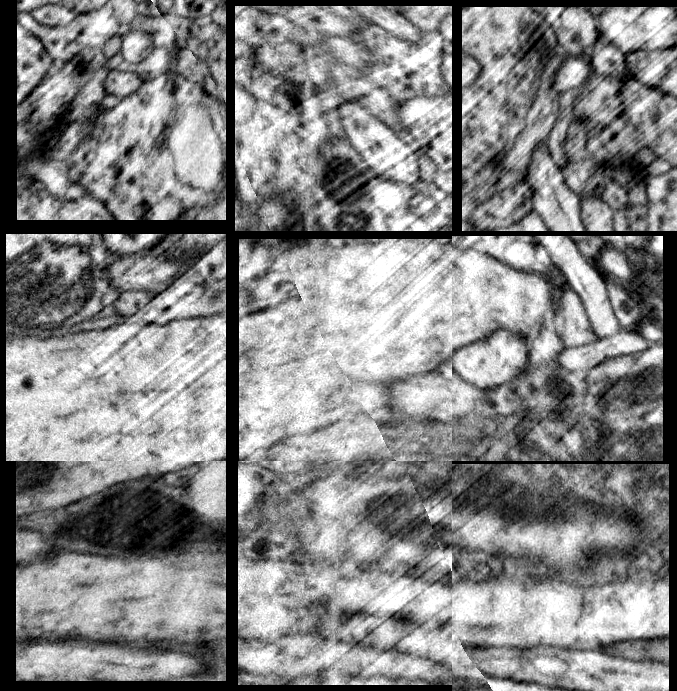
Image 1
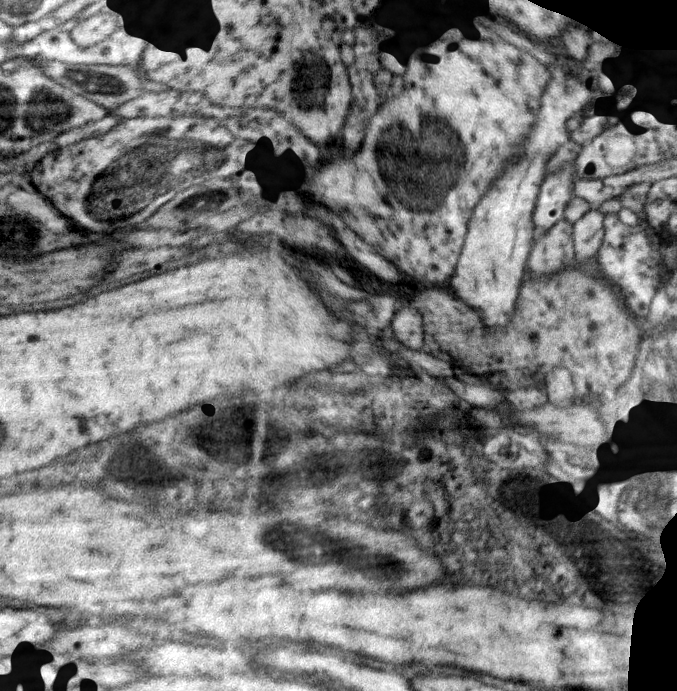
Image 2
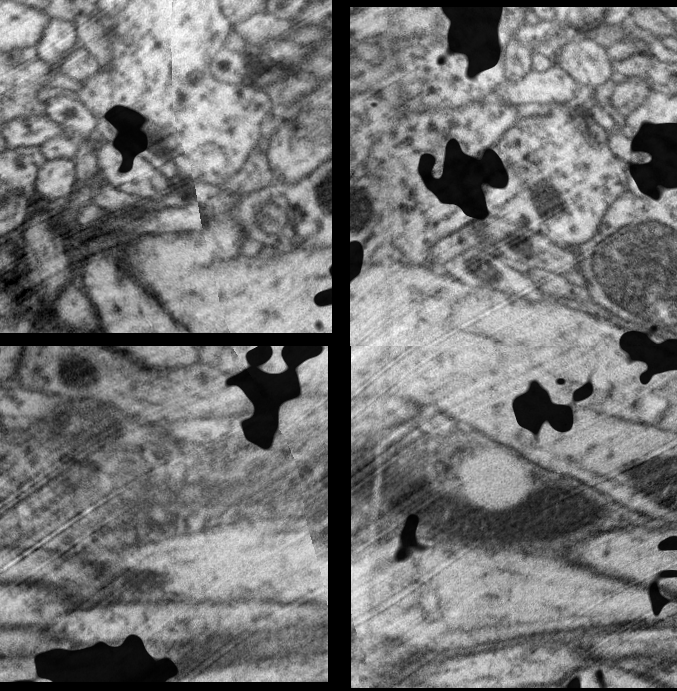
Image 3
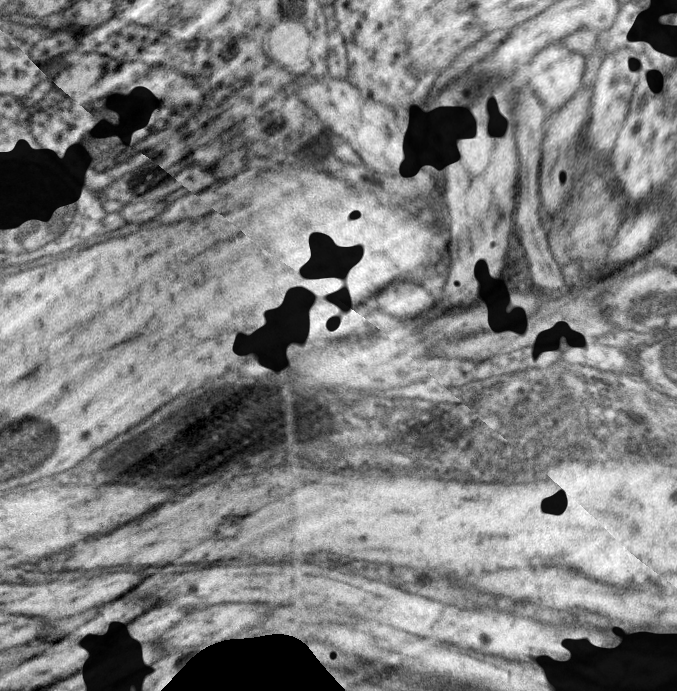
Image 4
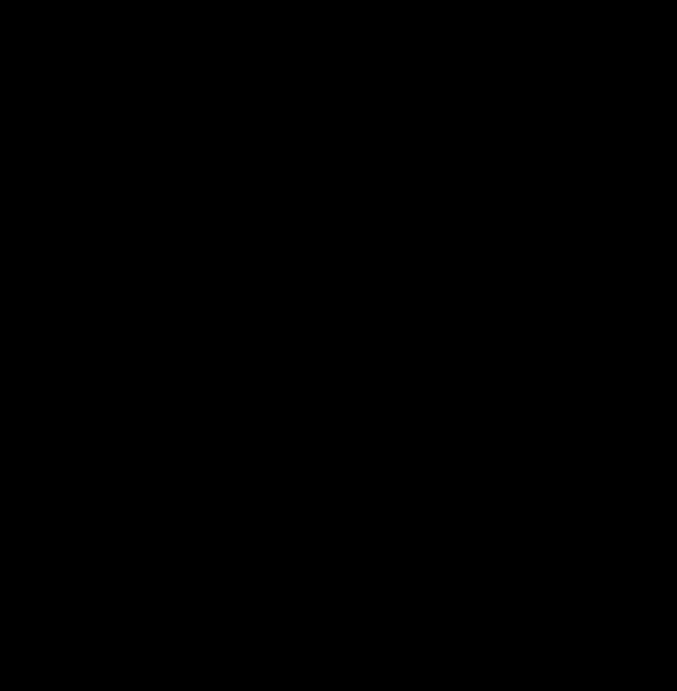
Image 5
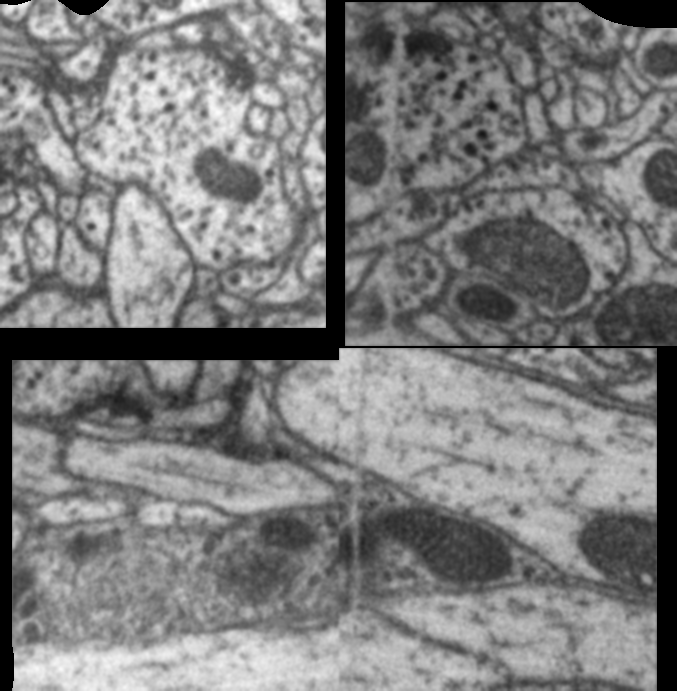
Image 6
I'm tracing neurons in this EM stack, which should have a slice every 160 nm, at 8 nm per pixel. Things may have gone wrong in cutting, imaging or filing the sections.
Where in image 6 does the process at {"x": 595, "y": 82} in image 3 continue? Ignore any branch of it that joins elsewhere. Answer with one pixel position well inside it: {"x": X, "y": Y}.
{"x": 592, "y": 110}

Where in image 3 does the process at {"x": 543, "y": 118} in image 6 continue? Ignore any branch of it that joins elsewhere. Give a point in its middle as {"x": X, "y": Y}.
{"x": 556, "y": 86}

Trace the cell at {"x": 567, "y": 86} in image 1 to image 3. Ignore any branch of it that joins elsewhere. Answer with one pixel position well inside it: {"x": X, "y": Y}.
{"x": 77, "y": 65}

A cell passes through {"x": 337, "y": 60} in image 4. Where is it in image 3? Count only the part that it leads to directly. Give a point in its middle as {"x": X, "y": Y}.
{"x": 255, "y": 174}

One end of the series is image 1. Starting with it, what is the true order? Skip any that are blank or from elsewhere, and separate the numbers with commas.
1, 3, 4, 6, 2

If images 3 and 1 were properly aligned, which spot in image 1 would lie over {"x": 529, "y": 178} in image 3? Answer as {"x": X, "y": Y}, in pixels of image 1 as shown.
{"x": 190, "y": 163}

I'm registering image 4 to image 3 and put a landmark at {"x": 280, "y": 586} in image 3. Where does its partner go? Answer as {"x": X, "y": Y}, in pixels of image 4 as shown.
{"x": 350, "y": 539}

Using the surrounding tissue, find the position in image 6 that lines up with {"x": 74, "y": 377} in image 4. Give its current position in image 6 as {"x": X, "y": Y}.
{"x": 563, "y": 485}

